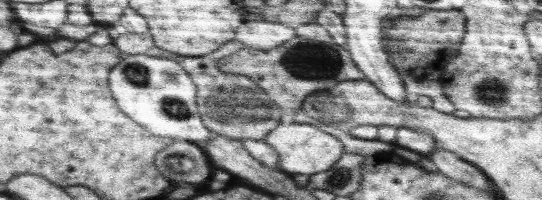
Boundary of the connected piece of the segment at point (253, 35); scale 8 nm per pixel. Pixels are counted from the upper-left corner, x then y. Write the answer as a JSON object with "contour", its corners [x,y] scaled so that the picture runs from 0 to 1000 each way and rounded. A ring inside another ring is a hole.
{"contour":[[[461,100],[443,120],[435,190],[450,235],[474,250],[500,250],[526,220],[542,180],[542,150],[524,120],[506,120],[491,100]]]}

